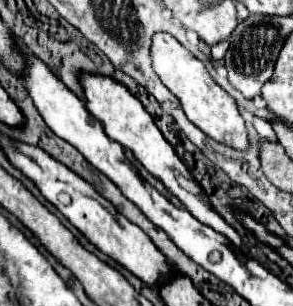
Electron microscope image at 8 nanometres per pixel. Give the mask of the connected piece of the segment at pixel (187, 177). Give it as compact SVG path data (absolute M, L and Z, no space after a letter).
M80 72L80 86L84 90L84 102L88 112L98 118L104 126L104 132L116 140L118 144L122 144L124 148L132 150L134 156L138 158L138 162L156 178L160 178L164 182L164 186L184 204L186 210L190 210L200 222L212 226L214 230L218 230L220 234L224 234L234 246L240 246L242 252L246 252L240 236L236 234L236 230L232 226L228 226L210 206L206 194L202 192L202 188L198 186L198 182L194 182L190 170L184 166L184 162L176 156L174 148L164 140L162 132L156 128L152 116L144 110L144 106L140 104L140 100L136 96L130 94L130 90L120 84L118 80L110 78L110 76L102 76L102 74L84 74Z

